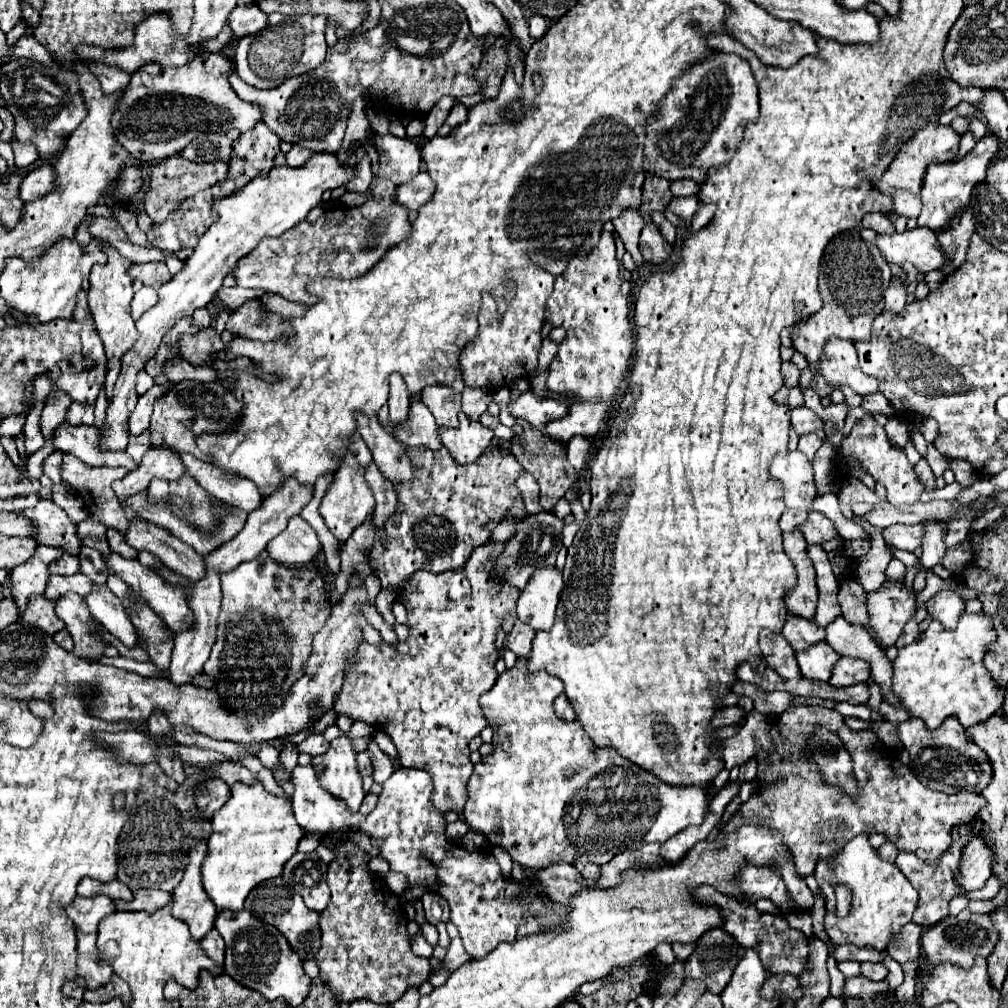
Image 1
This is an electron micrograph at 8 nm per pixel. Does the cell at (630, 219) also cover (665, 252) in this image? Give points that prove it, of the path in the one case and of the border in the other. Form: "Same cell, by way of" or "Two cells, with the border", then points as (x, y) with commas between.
Two cells, with the border (646, 224), (646, 226), (642, 229), (640, 235), (639, 250), (641, 251), (641, 254), (643, 254), (643, 258), (645, 259), (647, 267)

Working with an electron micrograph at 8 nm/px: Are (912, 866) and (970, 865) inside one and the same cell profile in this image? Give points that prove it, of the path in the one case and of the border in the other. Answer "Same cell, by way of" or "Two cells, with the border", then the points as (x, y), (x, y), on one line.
Two cells, with the border (966, 892), (956, 885), (956, 873), (959, 871), (963, 848), (968, 843), (969, 838)

